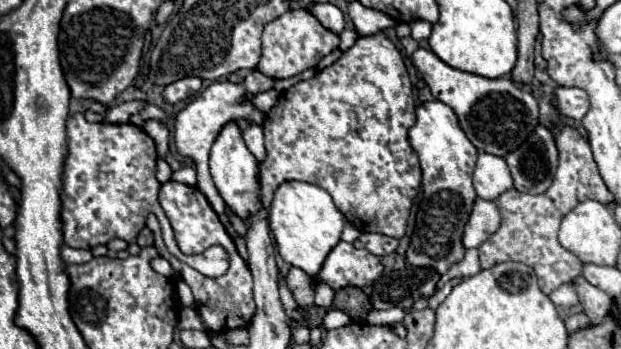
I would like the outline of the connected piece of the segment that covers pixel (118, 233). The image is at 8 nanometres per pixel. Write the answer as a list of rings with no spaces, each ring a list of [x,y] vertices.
[[[81,112],[67,120],[67,158],[63,170],[63,192],[61,192],[61,222],[63,240],[71,248],[93,250],[95,246],[107,244],[113,238],[133,242],[145,228],[147,216],[157,212],[161,230],[165,232],[167,250],[181,262],[189,264],[207,278],[223,276],[229,268],[227,254],[221,246],[213,246],[197,256],[185,256],[175,238],[171,224],[159,206],[157,194],[161,184],[155,178],[155,142],[151,136],[135,124],[91,124]]]

